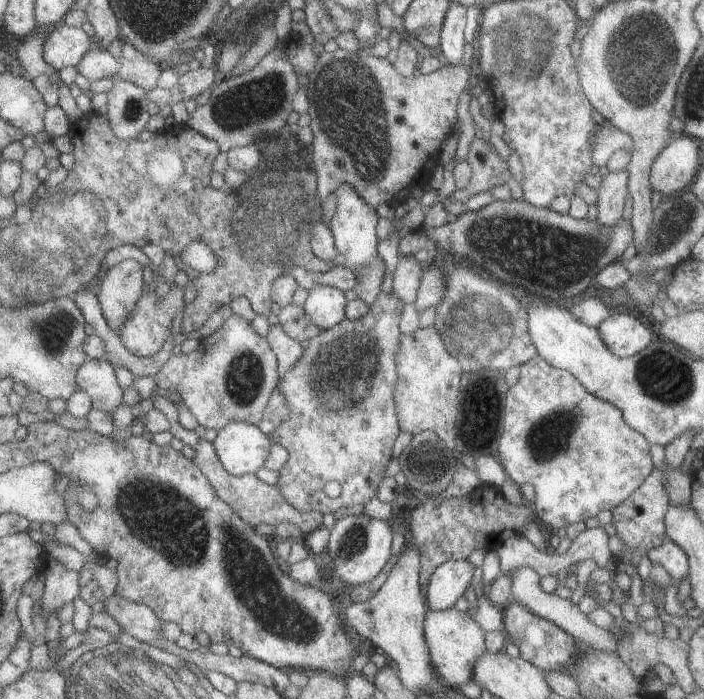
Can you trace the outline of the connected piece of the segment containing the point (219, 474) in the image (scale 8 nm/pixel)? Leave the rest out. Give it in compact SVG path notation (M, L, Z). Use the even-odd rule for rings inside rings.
M201 439L196 447L195 462L201 467L206 477L214 484L220 498L230 503L230 506L242 516L242 520L250 526L266 523L270 525L282 524L282 522L296 523L304 536L312 534L316 529L324 526L324 513L318 511L303 511L290 504L278 485L264 482L257 473L247 474L241 477L233 475L221 461L217 446L214 443Z

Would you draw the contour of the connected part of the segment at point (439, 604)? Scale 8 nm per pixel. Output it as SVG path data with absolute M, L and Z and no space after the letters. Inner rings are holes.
M450 559L428 579L426 602L432 611L452 608L470 585L476 567L467 559Z

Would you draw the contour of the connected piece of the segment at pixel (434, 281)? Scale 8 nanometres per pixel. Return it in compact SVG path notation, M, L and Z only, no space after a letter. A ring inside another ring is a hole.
M430 263L428 268L424 269L413 305L419 312L428 307L435 307L445 298L446 291L447 286L443 270L438 267L438 264Z

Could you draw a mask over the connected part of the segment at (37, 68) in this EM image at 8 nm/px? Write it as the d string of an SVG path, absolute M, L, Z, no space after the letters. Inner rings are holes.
M37 29L29 37L22 40L22 44L19 46L17 56L20 62L24 64L24 77L28 80L34 81L46 74L56 76L56 78L60 76L60 70L57 70L45 58L48 37L48 34L40 34L39 29Z

